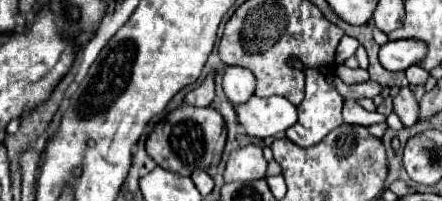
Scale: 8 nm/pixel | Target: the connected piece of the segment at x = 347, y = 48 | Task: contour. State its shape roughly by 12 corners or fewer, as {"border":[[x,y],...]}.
{"border":[[344,35],[336,63],[344,63],[344,59],[356,53],[358,43],[356,39]]}

